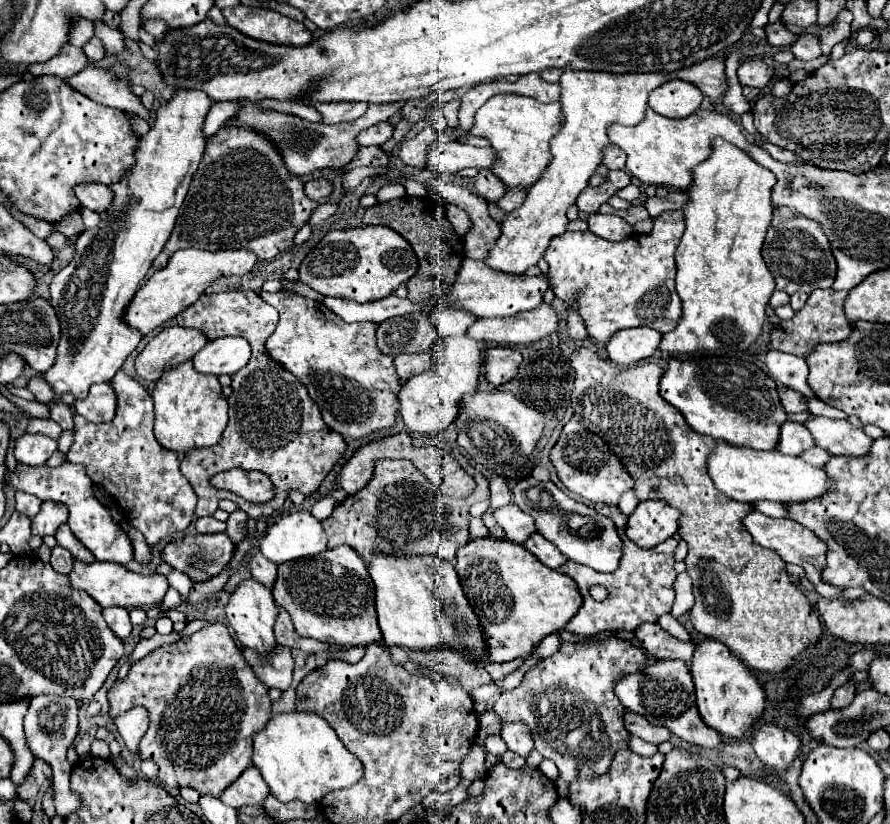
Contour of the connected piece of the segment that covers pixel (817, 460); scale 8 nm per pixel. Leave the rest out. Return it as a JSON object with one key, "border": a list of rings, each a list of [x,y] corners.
{"border":[[[814,446],[814,448],[810,448],[810,450],[806,450],[806,452],[802,454],[802,460],[810,462],[810,464],[814,464],[814,466],[824,466],[824,464],[830,460],[830,452],[826,452],[824,448]]]}

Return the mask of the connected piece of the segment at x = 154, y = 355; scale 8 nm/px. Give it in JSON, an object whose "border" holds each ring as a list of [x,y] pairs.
{"border":[[[168,326],[146,344],[144,352],[138,354],[136,372],[144,380],[156,382],[166,368],[176,368],[182,362],[192,360],[206,342],[208,338],[202,336],[202,332],[194,332],[194,328]]]}

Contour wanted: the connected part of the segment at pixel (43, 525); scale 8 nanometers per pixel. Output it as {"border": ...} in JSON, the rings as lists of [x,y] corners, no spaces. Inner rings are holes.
{"border":[[[44,502],[40,512],[32,518],[32,534],[36,536],[46,536],[46,534],[56,534],[58,526],[68,520],[68,508],[64,504],[56,502]]]}

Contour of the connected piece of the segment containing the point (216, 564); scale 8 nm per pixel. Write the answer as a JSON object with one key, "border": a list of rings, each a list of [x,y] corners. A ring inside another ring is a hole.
{"border":[[[196,534],[166,544],[164,560],[196,582],[218,576],[234,554],[234,542],[228,534]]]}

